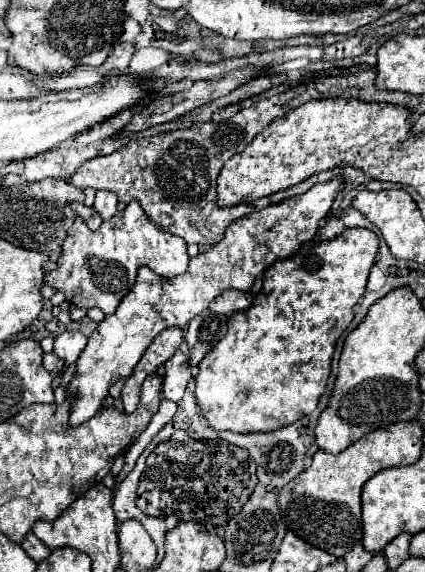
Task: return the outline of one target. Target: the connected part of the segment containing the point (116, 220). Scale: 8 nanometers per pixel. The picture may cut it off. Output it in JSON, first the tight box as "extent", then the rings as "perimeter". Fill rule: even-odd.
{"extent":[45,200,189,314],"perimeter":[[[133,200],[125,206],[123,214],[117,214],[111,220],[103,222],[95,232],[91,232],[81,218],[75,218],[63,242],[59,268],[45,276],[45,284],[65,292],[67,302],[75,306],[97,306],[105,314],[113,314],[121,298],[135,284],[135,276],[141,266],[149,266],[157,274],[173,278],[187,270],[187,262],[189,256],[185,240],[157,228],[157,224],[145,216],[137,200]]]}

